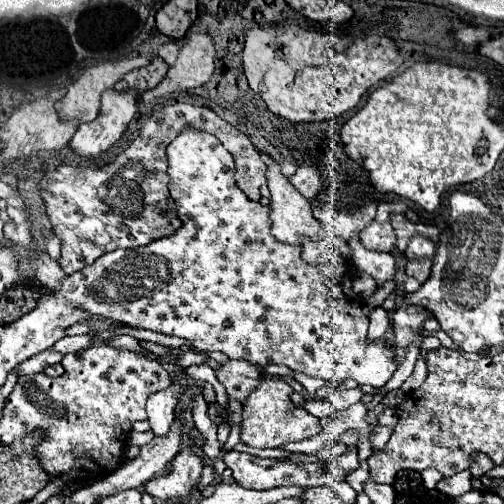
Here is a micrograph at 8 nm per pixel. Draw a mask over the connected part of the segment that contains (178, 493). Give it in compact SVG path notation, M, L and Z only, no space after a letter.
M182 449L172 459L170 473L148 481L144 491L150 493L152 497L164 499L164 501L184 499L184 497L192 495L192 491L198 487L200 471L202 471L202 459L188 449Z

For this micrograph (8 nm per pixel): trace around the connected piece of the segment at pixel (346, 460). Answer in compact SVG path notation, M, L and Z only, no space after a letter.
M348 451L348 453L342 453L340 457L336 457L334 463L338 467L342 467L344 475L346 475L346 473L350 473L350 471L354 471L358 467L358 455L356 455L356 451Z

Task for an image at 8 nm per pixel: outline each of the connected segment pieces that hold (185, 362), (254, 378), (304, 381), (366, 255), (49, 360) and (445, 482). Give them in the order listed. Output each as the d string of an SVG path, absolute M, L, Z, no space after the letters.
M184 351L180 353L180 359L178 359L178 365L182 367L190 367L190 365L204 365L210 357L200 353L200 351Z
M228 361L222 365L222 369L216 371L216 375L226 385L230 399L244 401L248 393L258 385L260 371L246 361Z
M294 371L295 379L300 382L307 390L308 397L315 398L315 392L318 388L325 385L326 381L320 378L306 376L303 373Z
M354 237L352 241L348 241L348 245L352 247L352 261L356 263L358 269L366 271L368 275L372 275L378 283L378 287L382 287L386 281L392 279L392 269L394 269L394 261L390 253L376 253L376 251L368 251L362 247L360 239Z
M42 351L34 357L30 357L28 361L24 361L20 367L18 367L18 375L32 375L32 373L44 373L44 369L48 365L54 365L54 363L60 363L62 361L62 355L60 353L54 353L54 351Z
M460 471L460 473L456 473L456 475L448 477L448 479L440 479L440 481L436 483L436 489L442 491L444 495L448 495L448 497L464 495L466 491L472 489L472 485L470 485L470 477L472 477L470 471Z

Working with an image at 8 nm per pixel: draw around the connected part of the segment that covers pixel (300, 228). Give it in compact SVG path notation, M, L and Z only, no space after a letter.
M268 163L268 189L272 193L270 197L270 219L272 219L272 235L280 243L292 243L292 245L304 245L306 241L318 241L322 225L318 219L314 219L308 199L304 199L286 177L282 177L278 163Z

